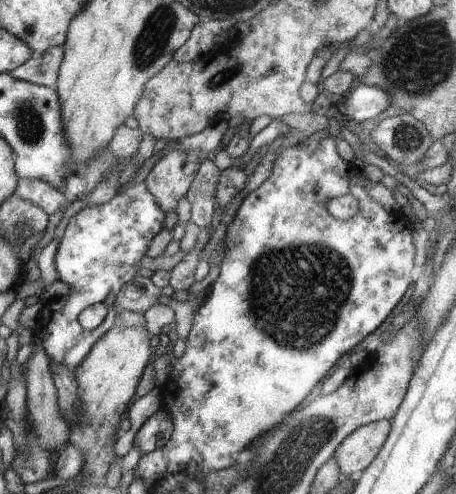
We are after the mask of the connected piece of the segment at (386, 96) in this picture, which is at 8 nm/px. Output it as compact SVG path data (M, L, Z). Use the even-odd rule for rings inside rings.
M354 85L347 102L341 108L358 123L370 120L392 105L391 94L376 85Z

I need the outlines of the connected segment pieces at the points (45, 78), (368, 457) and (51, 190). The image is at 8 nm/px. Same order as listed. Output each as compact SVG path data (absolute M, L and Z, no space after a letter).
M52 47L41 55L33 56L10 74L17 79L45 87L53 87L59 75L64 49Z
M382 419L352 431L336 447L335 459L342 475L357 477L376 458L391 431L391 421Z
M19 178L15 192L49 215L64 208L68 201L57 188L44 179Z

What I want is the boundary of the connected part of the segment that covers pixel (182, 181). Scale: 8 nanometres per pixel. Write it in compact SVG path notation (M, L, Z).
M174 149L154 164L144 182L165 214L187 194L204 157L198 151Z

